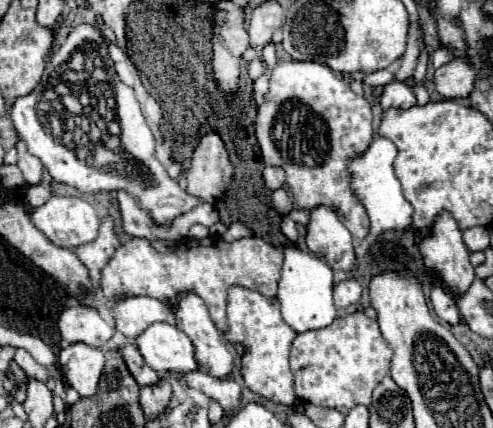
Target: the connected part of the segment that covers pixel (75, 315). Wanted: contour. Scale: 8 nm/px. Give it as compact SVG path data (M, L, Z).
M87 305L65 309L59 317L59 331L67 343L85 343L89 347L103 347L113 335L99 311Z

